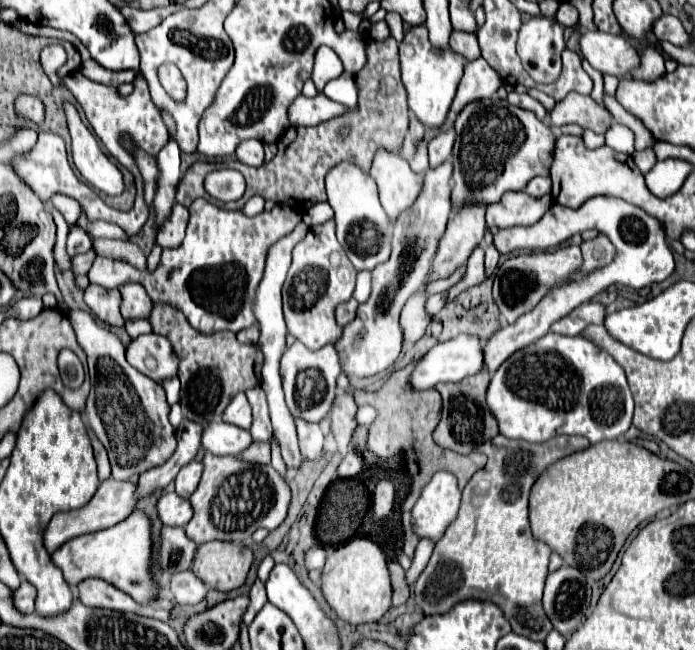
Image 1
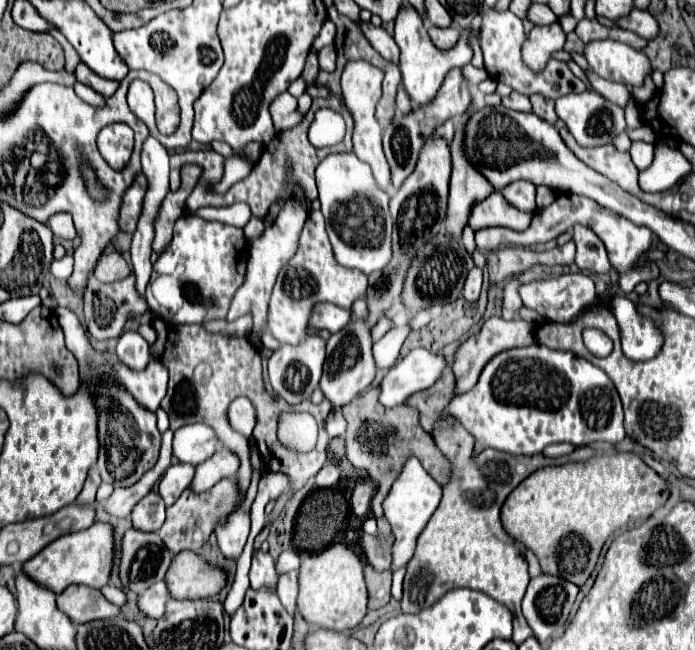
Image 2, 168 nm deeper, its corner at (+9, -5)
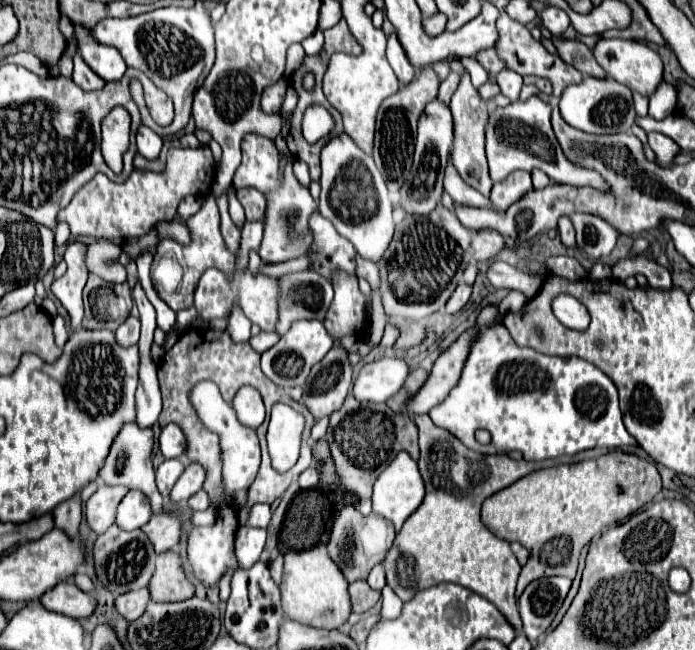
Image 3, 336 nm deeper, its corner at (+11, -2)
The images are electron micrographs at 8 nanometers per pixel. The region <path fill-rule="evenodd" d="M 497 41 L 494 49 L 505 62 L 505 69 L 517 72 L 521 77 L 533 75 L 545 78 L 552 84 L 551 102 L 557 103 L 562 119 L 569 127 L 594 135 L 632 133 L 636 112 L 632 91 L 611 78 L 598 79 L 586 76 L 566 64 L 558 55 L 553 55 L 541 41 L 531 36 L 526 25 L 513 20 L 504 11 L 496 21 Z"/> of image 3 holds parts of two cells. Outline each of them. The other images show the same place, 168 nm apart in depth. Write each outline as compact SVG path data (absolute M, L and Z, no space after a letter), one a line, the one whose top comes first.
M504 11L496 21L496 28L497 41L495 41L494 49L497 51L497 56L505 62L505 69L517 72L521 77L533 75L549 80L552 84L551 102L557 103L565 88L583 81L583 73L570 64L566 64L559 55L548 52L541 41L531 36L531 31L527 29L526 25L513 20Z
M583 77L580 84L565 88L557 105L565 123L569 124L569 127L581 129L581 132L594 135L632 133L636 117L632 91L611 78Z

